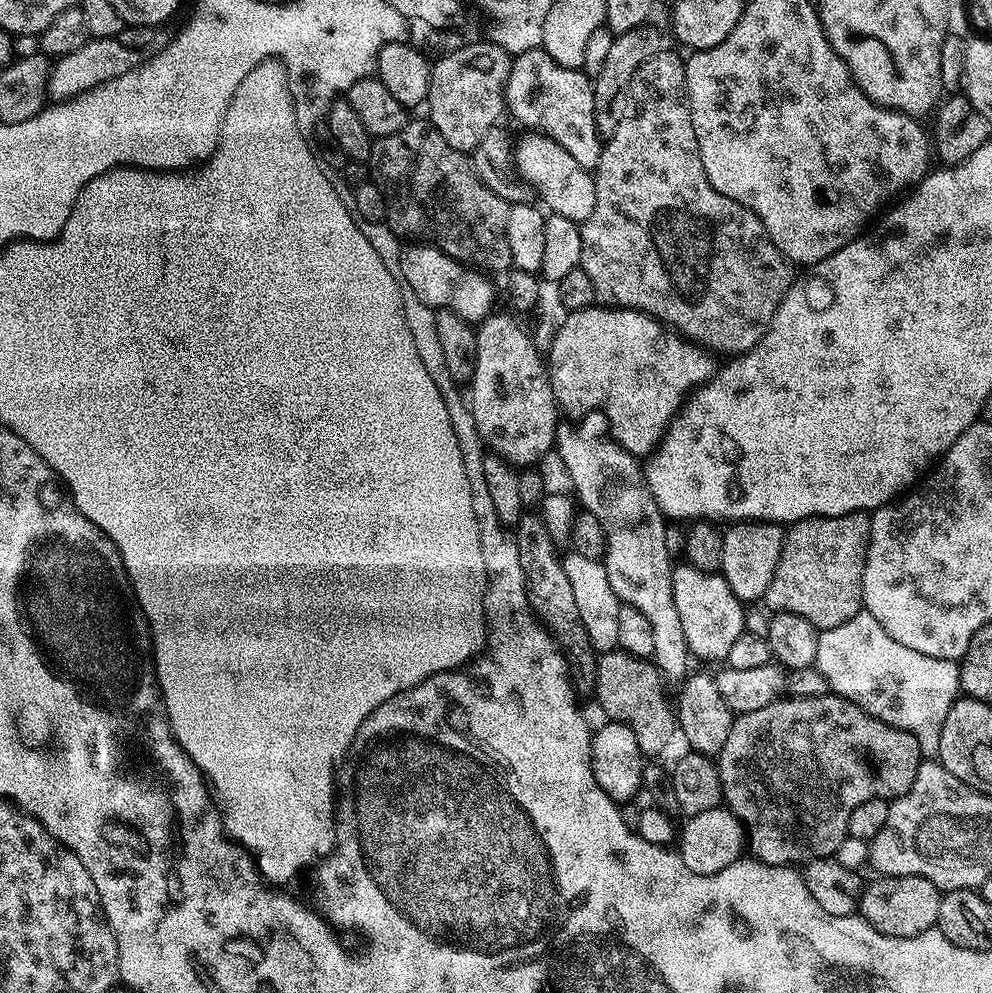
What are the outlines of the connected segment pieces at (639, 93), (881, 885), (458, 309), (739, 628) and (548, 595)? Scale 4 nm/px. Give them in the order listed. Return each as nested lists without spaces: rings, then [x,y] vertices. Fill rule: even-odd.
[[[661,50],[655,52],[650,58],[646,58],[646,62],[642,62],[642,66],[638,66],[638,70],[634,74],[634,78],[630,82],[628,87],[628,95],[626,97],[626,111],[622,122],[618,122],[618,130],[614,135],[607,137],[606,143],[600,149],[600,157],[596,163],[594,169],[594,175],[592,181],[594,182],[594,210],[590,210],[590,214],[580,224],[580,233],[582,234],[582,258],[580,259],[580,268],[586,270],[586,275],[589,276],[590,282],[594,282],[594,290],[596,291],[597,301],[601,305],[611,306],[614,308],[632,308],[635,312],[644,312],[647,316],[652,316],[655,320],[660,321],[661,324],[667,326],[671,331],[681,335],[685,340],[699,345],[701,348],[707,350],[709,353],[717,354],[716,352],[725,352],[725,357],[735,358],[740,355],[741,352],[749,352],[757,342],[762,339],[769,328],[772,327],[772,319],[774,314],[778,310],[778,306],[782,302],[782,298],[787,294],[789,288],[794,283],[794,271],[793,265],[789,261],[785,260],[782,253],[774,246],[772,239],[766,234],[766,226],[762,226],[762,222],[758,217],[754,215],[750,209],[746,206],[742,206],[738,202],[734,202],[734,198],[726,198],[726,194],[718,194],[718,190],[714,190],[714,186],[710,186],[710,178],[706,178],[706,170],[702,166],[702,154],[698,150],[698,138],[694,134],[694,122],[692,121],[692,115],[688,109],[688,102],[686,99],[686,89],[684,87],[684,66],[686,60],[682,55],[679,56],[676,52],[667,52],[667,50]]]
[[[890,876],[876,878],[872,885],[861,891],[858,912],[871,928],[877,928],[887,936],[910,938],[923,932],[931,932],[937,927],[938,906],[941,889],[921,876]]]
[[[409,243],[400,253],[399,279],[407,288],[414,290],[423,304],[437,310],[445,308],[458,314],[463,320],[479,322],[488,319],[493,311],[492,303],[498,300],[498,292],[485,273],[470,268],[429,244]]]
[[[680,562],[672,570],[672,589],[674,607],[678,610],[678,619],[682,622],[682,631],[686,634],[686,646],[693,657],[700,660],[727,661],[734,641],[744,632],[745,605],[730,590],[723,575],[703,572],[693,564]]]
[[[539,514],[521,516],[514,525],[514,539],[518,546],[518,562],[522,562],[526,578],[524,589],[528,595],[528,606],[536,613],[536,619],[548,629],[550,635],[566,649],[567,659],[574,665],[574,672],[577,672],[577,676],[574,676],[575,691],[580,694],[591,693],[596,686],[597,657],[589,647],[586,626],[582,624],[581,615],[578,614],[573,587],[570,586],[563,569],[561,553],[551,541],[550,533]]]

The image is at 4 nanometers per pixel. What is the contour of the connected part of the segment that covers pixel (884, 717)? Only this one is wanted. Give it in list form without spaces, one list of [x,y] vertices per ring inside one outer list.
[[[861,610],[854,618],[842,622],[842,626],[826,628],[820,632],[814,666],[820,671],[822,678],[826,678],[829,689],[835,695],[854,702],[862,710],[890,726],[914,734],[921,757],[932,758],[939,753],[942,722],[946,722],[950,706],[961,695],[960,666],[957,661],[930,658],[930,654],[918,654],[918,650],[910,650],[910,646],[894,642],[894,638],[890,638],[890,634],[886,634],[886,630],[878,626],[869,612]]]

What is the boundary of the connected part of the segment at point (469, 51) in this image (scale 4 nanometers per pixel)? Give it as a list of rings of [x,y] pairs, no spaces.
[[[465,42],[454,54],[439,57],[432,64],[426,101],[427,119],[454,146],[454,150],[471,154],[482,142],[486,130],[497,127],[500,111],[505,111],[504,83],[512,68],[509,53],[496,42]]]

